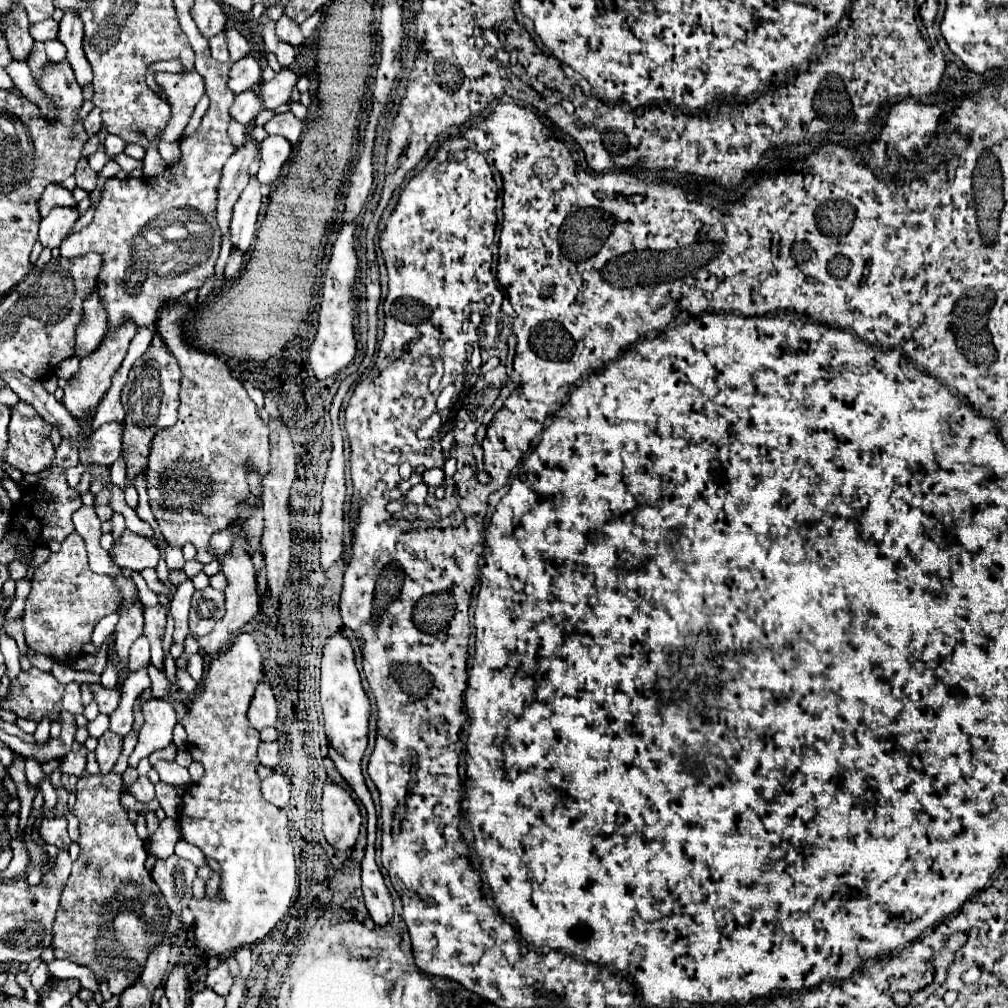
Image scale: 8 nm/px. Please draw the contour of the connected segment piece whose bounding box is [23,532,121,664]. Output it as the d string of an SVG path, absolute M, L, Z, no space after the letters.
M71 532L57 554L41 564L33 574L33 588L25 602L23 630L27 646L43 656L71 664L83 656L83 644L91 642L95 624L117 610L121 604L115 580L105 574L95 574L89 568L85 542L77 532Z

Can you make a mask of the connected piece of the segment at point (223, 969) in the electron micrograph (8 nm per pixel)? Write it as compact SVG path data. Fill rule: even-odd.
M219 962L217 966L213 966L209 972L207 972L207 980L205 980L207 988L215 990L219 996L227 996L231 986L233 986L233 976L229 972L229 966L227 962Z

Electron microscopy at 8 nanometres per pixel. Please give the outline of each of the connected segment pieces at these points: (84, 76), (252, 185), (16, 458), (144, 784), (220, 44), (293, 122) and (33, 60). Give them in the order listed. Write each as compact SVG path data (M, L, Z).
M67 10L59 22L59 36L57 36L65 48L67 48L67 62L71 64L75 78L79 86L85 86L93 80L91 64L87 64L85 52L83 52L83 22L79 20L79 14L75 10Z
M251 176L247 188L241 192L231 218L231 242L239 246L241 252L247 252L251 246L251 240L255 236L255 224L263 206L263 198L259 192L261 184Z
M17 402L11 408L9 424L9 450L5 452L7 464L23 470L25 474L39 474L55 458L55 446L49 438L51 424L47 424L27 402Z
M139 776L137 782L131 784L129 792L135 794L135 798L137 798L139 802L143 802L143 804L147 804L147 802L151 802L151 800L155 798L155 788L153 788L153 784L149 782L147 776Z
M217 34L209 40L209 46L211 46L211 54L215 60L219 62L227 62L229 60L229 50L227 50L227 40L225 40L225 34Z
M283 112L283 114L275 116L273 120L269 120L265 124L265 130L269 134L285 136L287 140L291 140L291 144L297 144L301 140L301 134L303 134L303 122L299 122L293 116L293 112Z
M35 42L35 46L33 46L33 54L31 54L31 58L29 58L29 62L27 62L27 64L29 64L29 70L31 70L31 74L33 74L33 80L37 82L37 80L39 80L39 76L43 74L45 64L47 64L43 42Z

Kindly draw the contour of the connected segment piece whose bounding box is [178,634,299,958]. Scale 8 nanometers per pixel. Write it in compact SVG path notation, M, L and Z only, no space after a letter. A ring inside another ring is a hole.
M239 634L231 648L209 664L205 684L189 708L189 718L181 720L189 734L189 752L193 760L203 764L205 774L181 798L180 833L182 839L221 864L221 892L225 896L223 902L189 902L195 916L195 948L205 958L209 954L225 956L267 938L271 928L279 928L283 916L291 912L295 884L299 884L289 818L261 796L261 778L257 776L257 746L261 740L245 716L261 676L263 660L255 640ZM239 856L247 866L237 860Z

